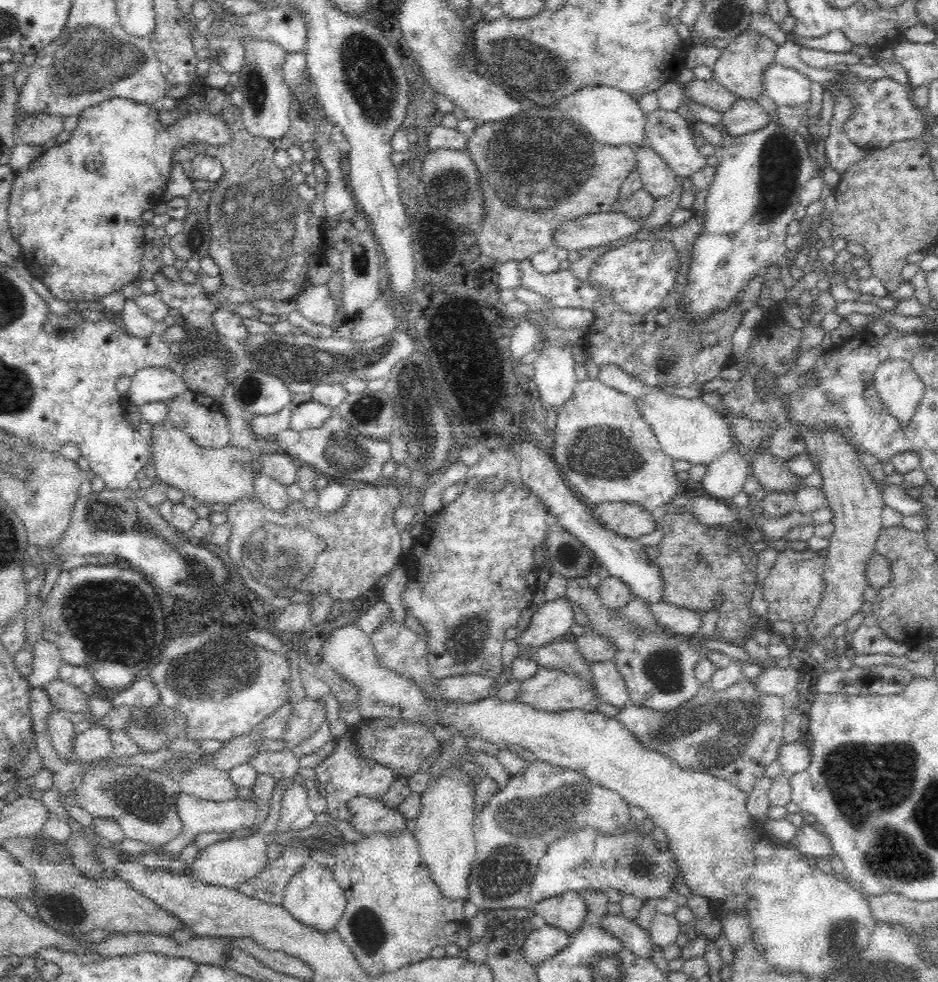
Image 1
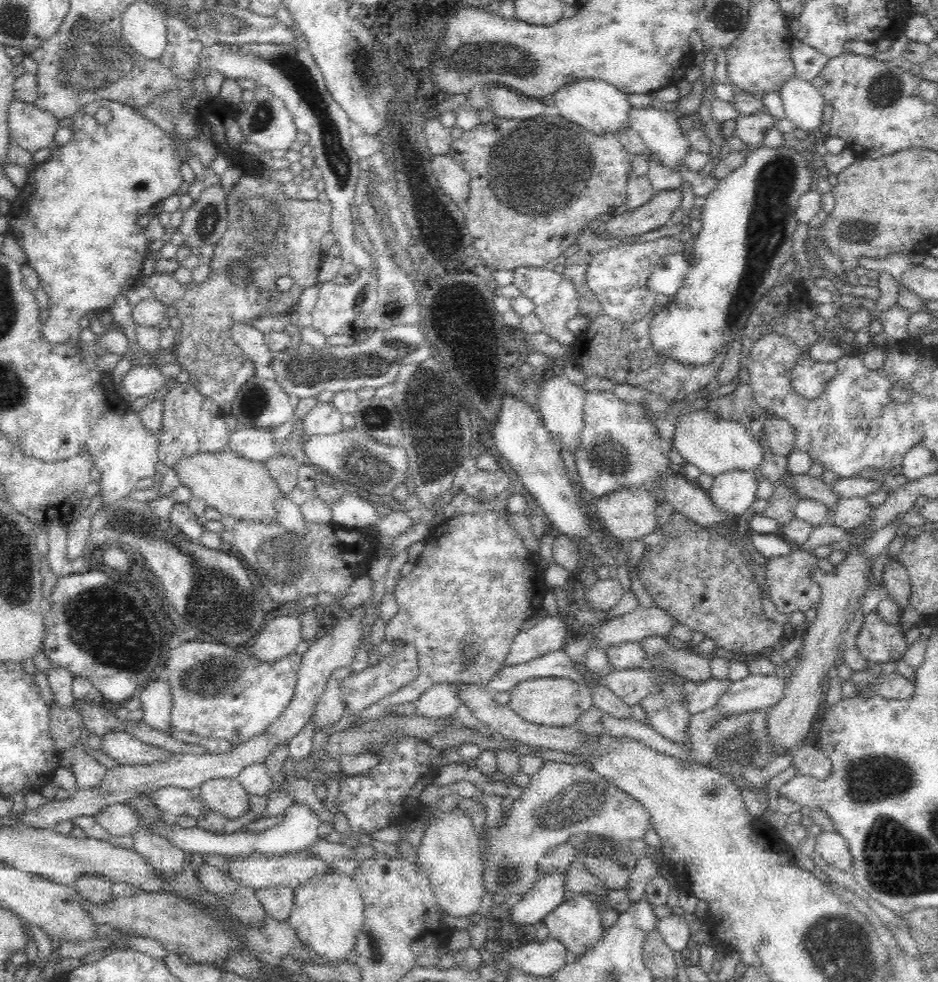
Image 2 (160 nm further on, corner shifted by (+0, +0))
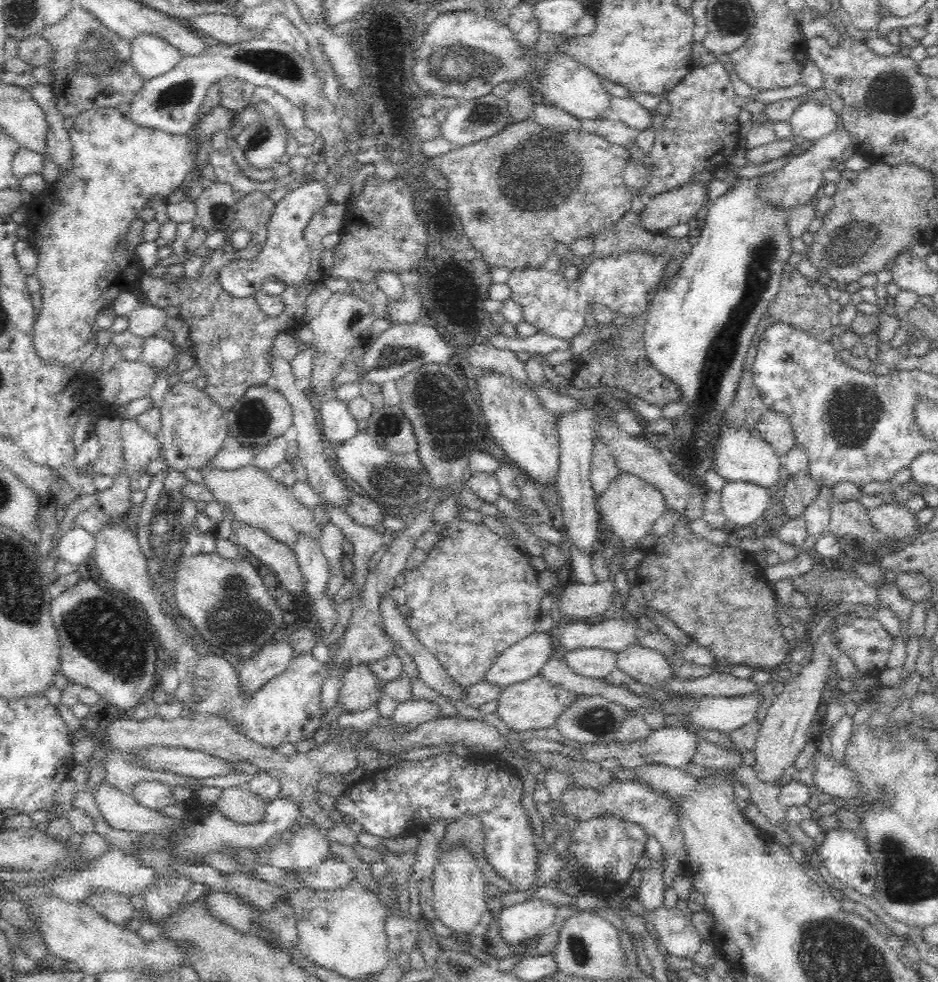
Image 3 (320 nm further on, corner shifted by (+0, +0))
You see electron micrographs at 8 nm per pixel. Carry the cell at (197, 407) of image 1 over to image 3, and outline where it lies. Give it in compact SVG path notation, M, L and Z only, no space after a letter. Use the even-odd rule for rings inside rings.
M173 379L159 409L161 427L155 437L160 439L164 463L178 472L188 468L198 470L208 465L230 435L226 412L212 402L194 382Z

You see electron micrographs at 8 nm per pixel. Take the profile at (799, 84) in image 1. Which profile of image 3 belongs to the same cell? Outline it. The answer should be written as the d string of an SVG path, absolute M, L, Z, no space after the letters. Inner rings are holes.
M814 99L800 101L788 121L793 138L799 141L819 141L840 128L838 114Z

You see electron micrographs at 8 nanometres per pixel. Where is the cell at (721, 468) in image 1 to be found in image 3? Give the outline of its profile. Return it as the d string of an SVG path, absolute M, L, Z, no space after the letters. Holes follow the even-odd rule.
M725 481L720 491L720 506L729 528L752 526L768 506L771 492L752 481Z

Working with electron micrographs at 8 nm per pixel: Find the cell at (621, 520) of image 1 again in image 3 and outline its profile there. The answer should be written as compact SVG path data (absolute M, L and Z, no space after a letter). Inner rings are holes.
M622 472L606 491L597 496L595 504L600 508L598 514L602 522L622 541L626 556L639 549L637 542L650 534L654 522L668 509L662 493L655 486L626 472Z

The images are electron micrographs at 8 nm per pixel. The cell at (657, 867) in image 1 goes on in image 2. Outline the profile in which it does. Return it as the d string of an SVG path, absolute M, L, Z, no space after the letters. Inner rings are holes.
M566 871L550 872L535 880L533 887L517 902L512 903L510 917L518 925L543 924L544 917L564 900Z

